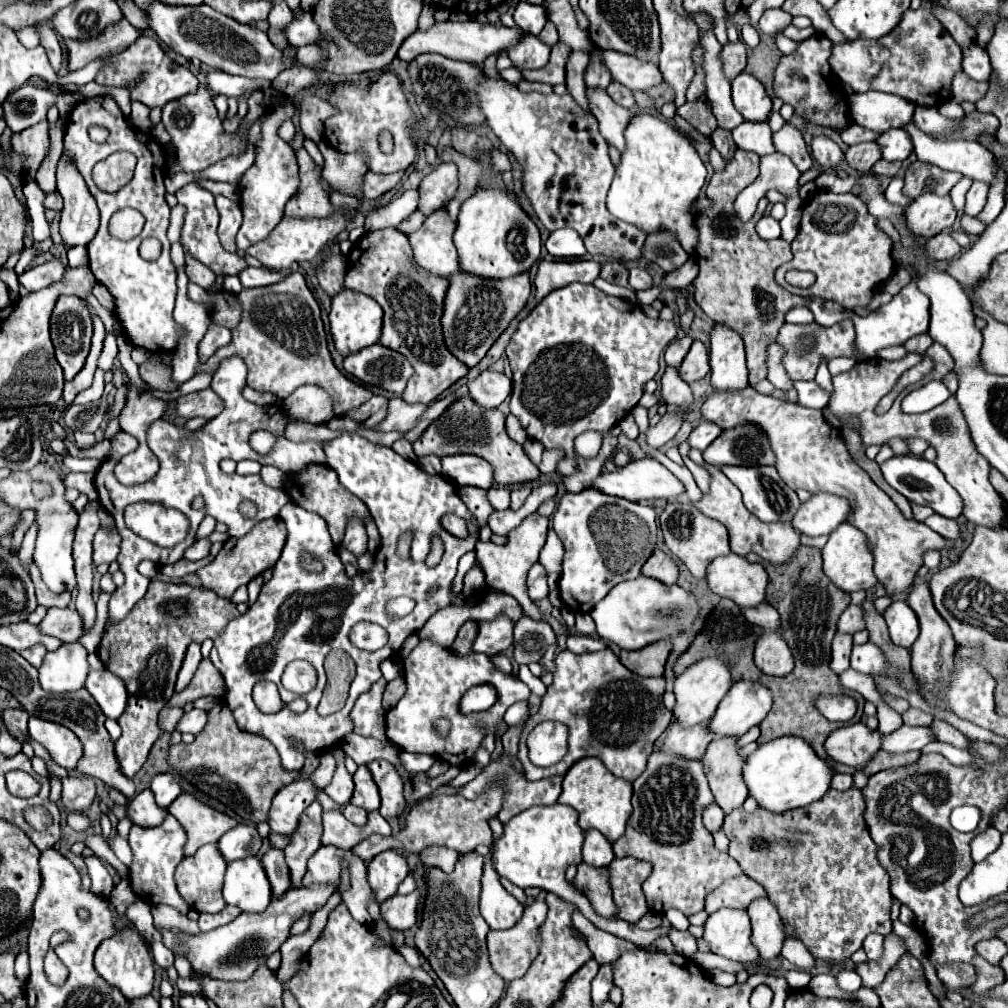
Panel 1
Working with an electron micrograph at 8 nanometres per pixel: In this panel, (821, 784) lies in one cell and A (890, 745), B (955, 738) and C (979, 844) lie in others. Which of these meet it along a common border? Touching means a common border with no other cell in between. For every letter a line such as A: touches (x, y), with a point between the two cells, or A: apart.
A: apart
B: apart
C: apart

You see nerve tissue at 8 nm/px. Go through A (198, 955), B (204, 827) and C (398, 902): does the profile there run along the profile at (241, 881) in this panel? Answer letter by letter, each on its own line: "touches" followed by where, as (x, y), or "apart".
A: touches (257, 912)
B: apart
C: apart

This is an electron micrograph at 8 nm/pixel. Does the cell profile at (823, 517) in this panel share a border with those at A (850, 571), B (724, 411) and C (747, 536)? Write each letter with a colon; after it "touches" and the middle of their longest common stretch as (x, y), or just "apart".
A: touches (835, 528)
B: touches (839, 496)
C: touches (795, 529)

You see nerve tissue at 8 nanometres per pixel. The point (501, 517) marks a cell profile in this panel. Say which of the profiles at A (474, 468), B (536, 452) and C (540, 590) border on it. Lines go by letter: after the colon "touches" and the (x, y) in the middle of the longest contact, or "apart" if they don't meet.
A: apart
B: apart
C: apart

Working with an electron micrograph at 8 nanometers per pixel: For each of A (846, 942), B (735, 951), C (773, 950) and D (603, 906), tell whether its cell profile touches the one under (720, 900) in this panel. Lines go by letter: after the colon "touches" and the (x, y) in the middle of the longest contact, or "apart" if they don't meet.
A: touches (757, 882)
B: touches (729, 908)
C: touches (755, 899)
D: apart

